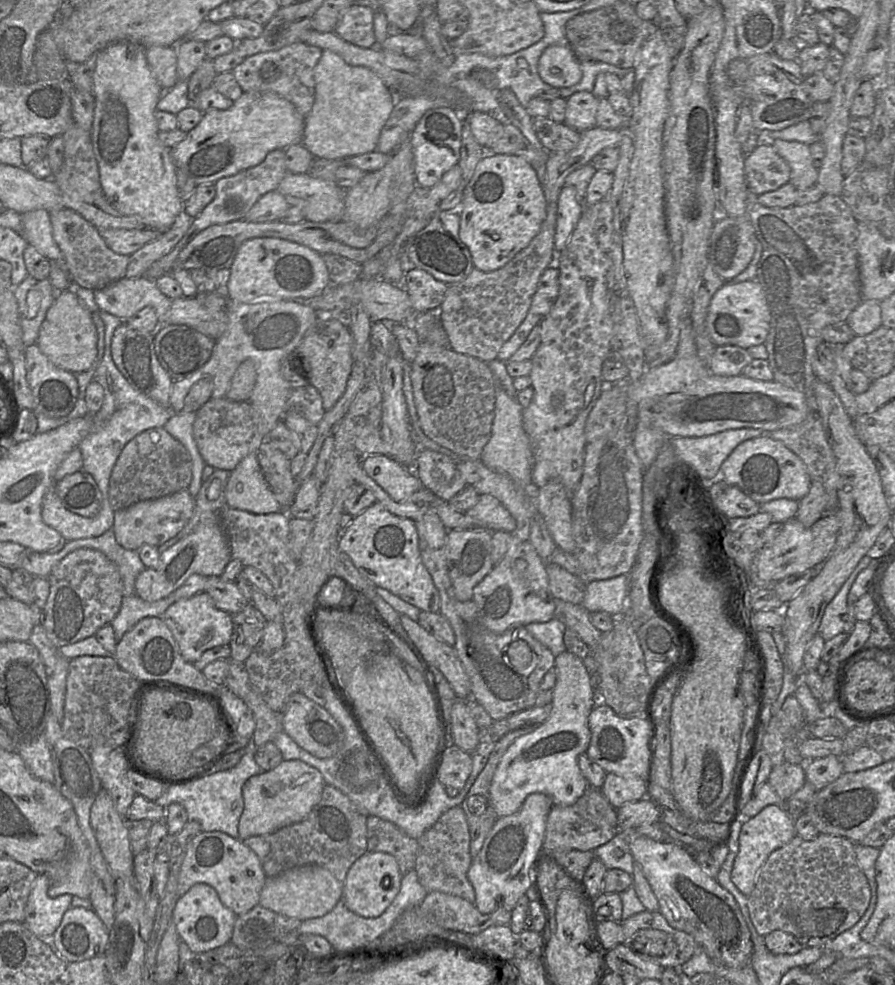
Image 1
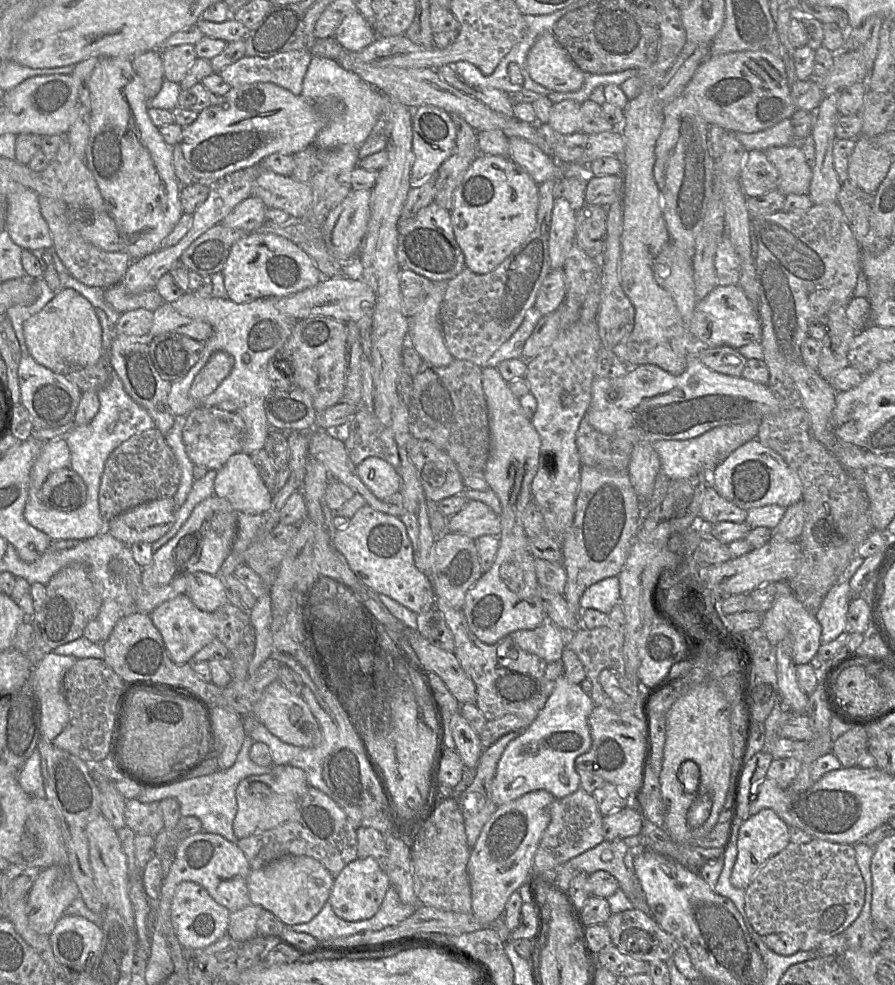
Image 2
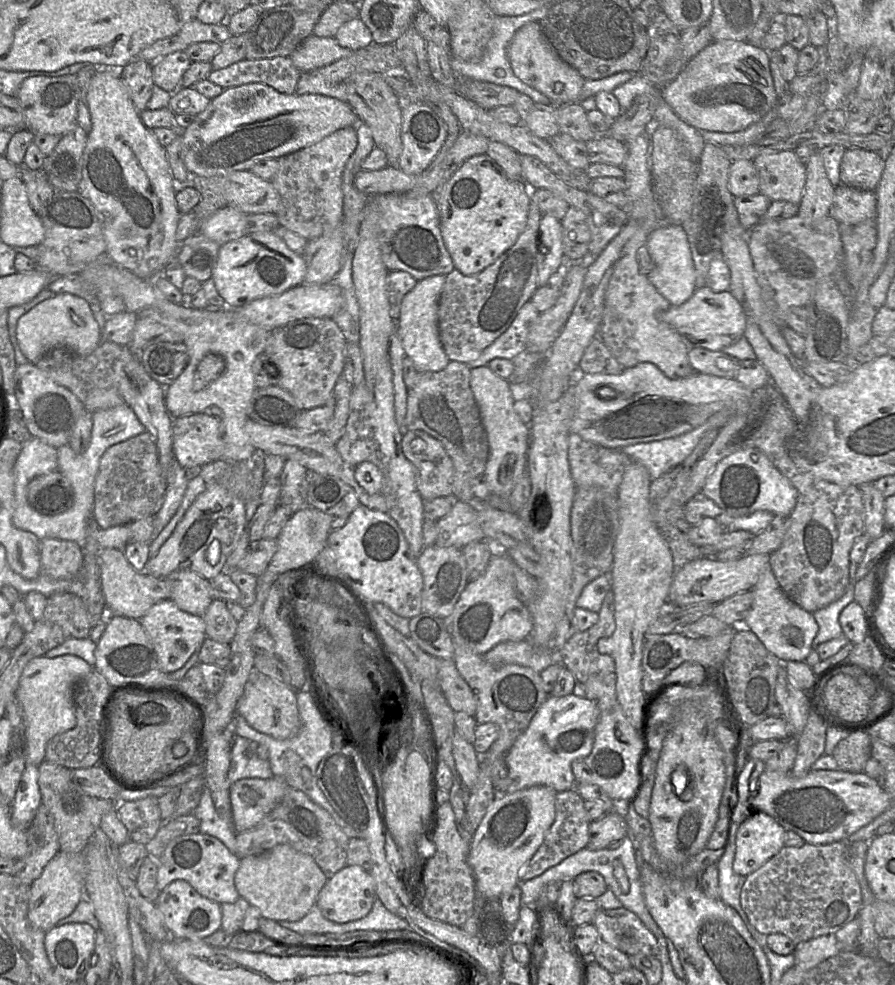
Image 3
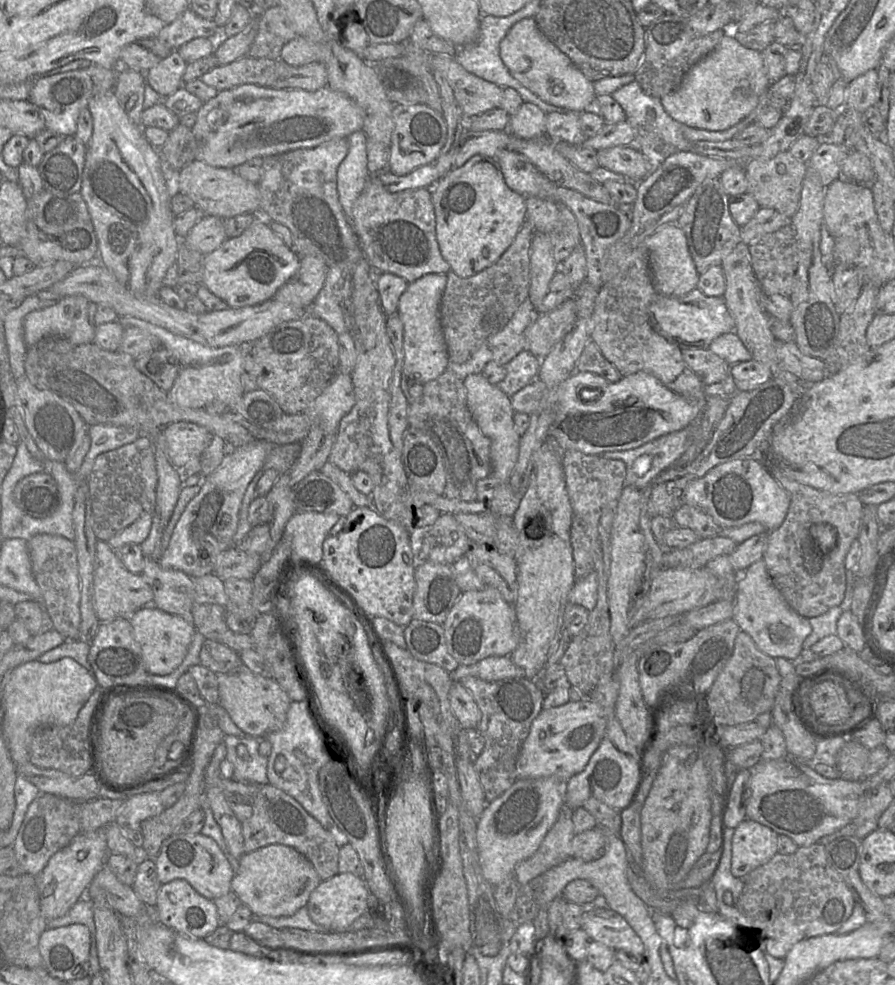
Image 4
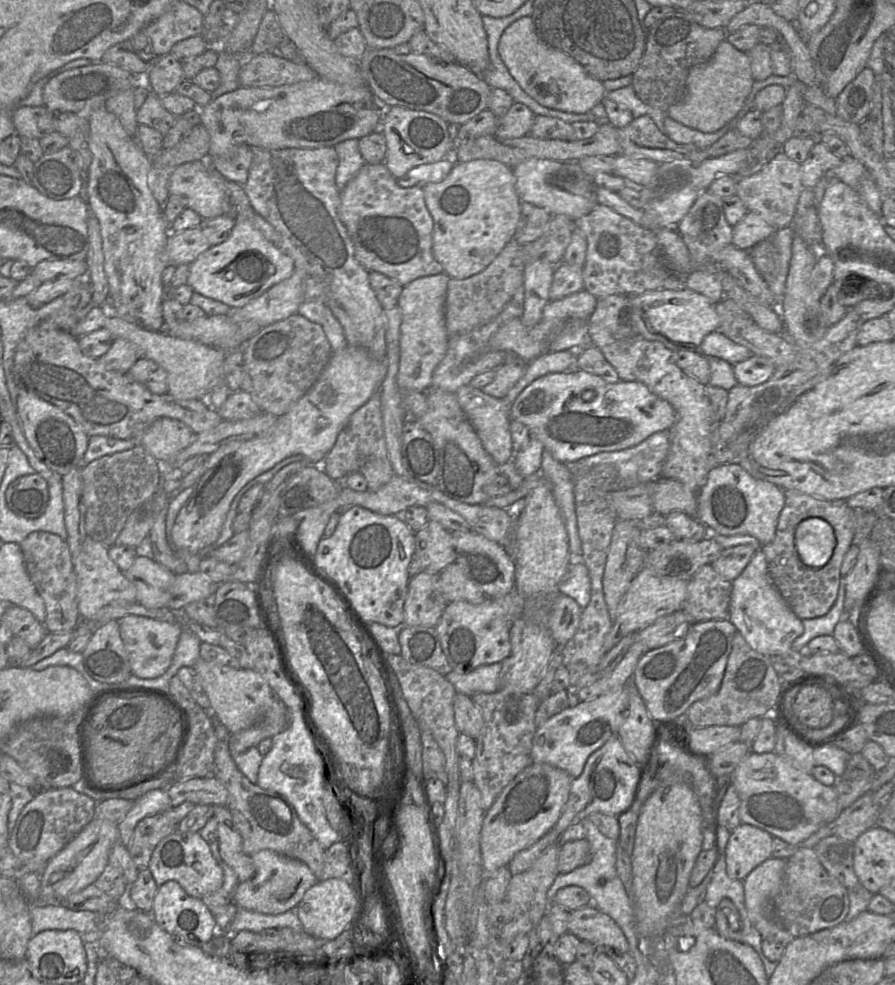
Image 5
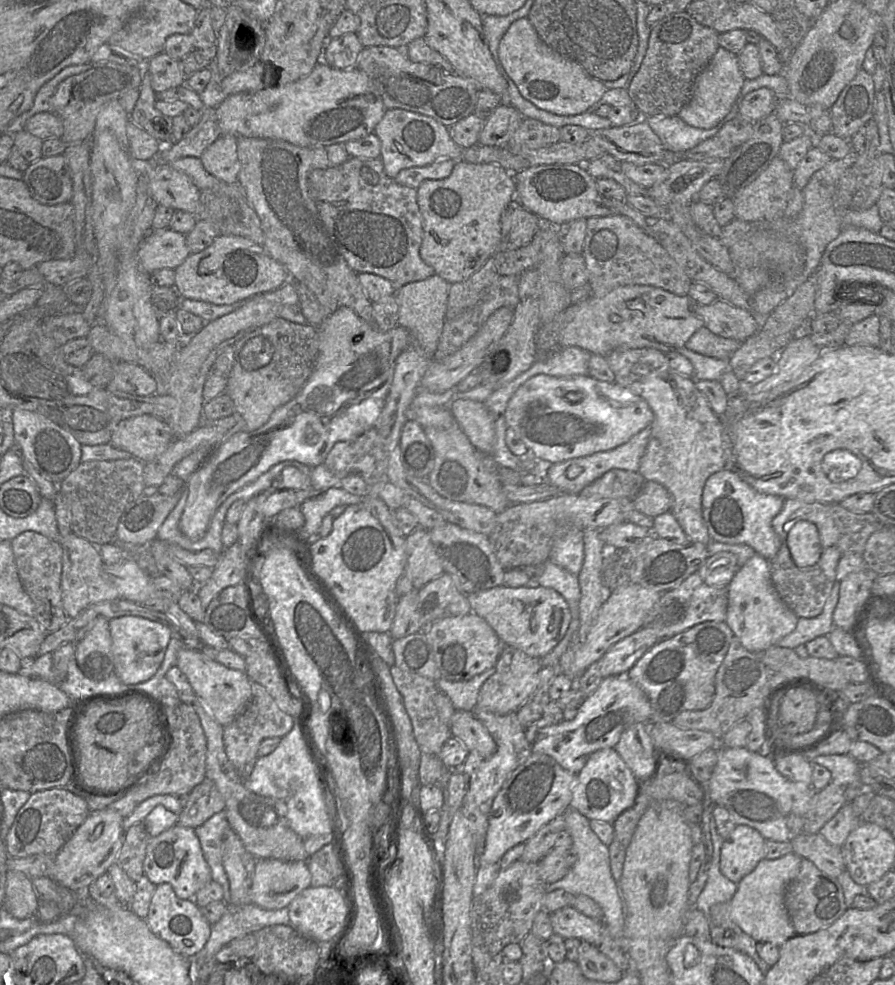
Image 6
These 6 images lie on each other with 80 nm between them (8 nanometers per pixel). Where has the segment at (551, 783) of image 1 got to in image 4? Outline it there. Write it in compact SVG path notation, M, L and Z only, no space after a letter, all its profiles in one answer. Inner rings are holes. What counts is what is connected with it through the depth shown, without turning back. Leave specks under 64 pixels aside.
M569 700L564 705L542 709L533 720L519 752L517 779L555 777L566 784L573 775L585 769L603 739L606 726L605 710L592 700Z

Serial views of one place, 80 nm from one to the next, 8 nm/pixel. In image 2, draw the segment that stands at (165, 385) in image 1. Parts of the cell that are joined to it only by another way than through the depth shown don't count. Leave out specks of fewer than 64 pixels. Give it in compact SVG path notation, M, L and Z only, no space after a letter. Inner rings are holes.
M116 334L111 343L110 367L122 382L125 392L144 408L154 422L154 428L165 437L174 423L175 415L168 406L167 396L171 383L160 377L149 353L148 337Z

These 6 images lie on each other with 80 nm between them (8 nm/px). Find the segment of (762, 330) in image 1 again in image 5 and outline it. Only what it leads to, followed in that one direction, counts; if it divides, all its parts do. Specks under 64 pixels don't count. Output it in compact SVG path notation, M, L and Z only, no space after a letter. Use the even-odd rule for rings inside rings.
M688 288L646 291L633 295L630 300L630 319L634 329L642 337L659 341L675 352L681 349L699 350L704 337L717 331L720 326L716 304Z

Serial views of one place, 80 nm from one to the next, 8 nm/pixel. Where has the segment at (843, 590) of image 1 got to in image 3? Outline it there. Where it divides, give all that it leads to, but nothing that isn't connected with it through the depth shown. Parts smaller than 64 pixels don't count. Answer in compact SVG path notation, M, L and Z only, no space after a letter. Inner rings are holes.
M850 563L849 568L849 585L844 595L828 606L819 609L813 613L814 618L819 626L817 635L813 640L813 647L817 647L823 642L840 637L843 632L839 623L839 616L843 609L854 601L854 585L856 572L860 563Z

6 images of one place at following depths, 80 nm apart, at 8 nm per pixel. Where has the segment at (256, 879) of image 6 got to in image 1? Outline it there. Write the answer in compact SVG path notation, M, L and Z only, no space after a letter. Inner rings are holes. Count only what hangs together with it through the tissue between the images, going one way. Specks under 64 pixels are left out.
M312 864L286 870L274 877L266 877L259 905L276 914L305 921L329 913L342 896L343 884L328 869Z

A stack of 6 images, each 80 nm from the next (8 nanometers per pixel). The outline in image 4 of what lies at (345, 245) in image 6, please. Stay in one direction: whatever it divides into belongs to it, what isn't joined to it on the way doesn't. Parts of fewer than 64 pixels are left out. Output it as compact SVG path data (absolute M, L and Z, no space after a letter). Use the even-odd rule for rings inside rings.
M370 174L367 183L354 203L353 230L360 241L362 253L377 273L397 275L409 284L427 274L447 274L450 265L443 258L436 237L436 217L429 188L389 192L382 184L379 174Z

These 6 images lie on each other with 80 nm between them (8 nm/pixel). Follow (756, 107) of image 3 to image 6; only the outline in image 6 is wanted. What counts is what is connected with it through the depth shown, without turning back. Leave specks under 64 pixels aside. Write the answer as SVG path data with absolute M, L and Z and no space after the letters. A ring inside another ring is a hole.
M719 47L709 64L696 77L692 97L677 116L690 126L713 128L729 113L744 82L737 54Z

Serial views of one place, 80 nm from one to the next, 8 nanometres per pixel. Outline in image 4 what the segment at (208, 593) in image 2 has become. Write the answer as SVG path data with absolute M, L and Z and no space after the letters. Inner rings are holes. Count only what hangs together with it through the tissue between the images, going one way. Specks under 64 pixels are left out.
M146 558L139 575L151 587L155 607L191 621L191 610L195 605L192 577L179 570L165 569L158 560L151 558Z

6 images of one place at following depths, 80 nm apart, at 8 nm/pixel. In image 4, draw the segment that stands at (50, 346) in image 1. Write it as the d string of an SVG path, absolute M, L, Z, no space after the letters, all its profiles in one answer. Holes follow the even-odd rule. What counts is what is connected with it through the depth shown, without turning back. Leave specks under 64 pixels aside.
M68 295L52 306L27 314L23 322L26 352L49 336L65 338L75 345L92 343L95 325L89 320L88 306L84 296Z

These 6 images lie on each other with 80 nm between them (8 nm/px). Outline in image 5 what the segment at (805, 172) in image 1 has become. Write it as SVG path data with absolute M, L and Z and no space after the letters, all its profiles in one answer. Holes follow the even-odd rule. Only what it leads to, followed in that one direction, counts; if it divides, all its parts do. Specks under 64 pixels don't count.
M780 151L759 172L738 180L736 195L743 201L749 212L759 213L777 229L789 227L803 189L801 174L801 164Z

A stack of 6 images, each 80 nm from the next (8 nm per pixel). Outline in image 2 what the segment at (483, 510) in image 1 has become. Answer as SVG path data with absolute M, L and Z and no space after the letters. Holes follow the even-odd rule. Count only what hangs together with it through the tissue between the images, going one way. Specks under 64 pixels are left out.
M481 501L469 503L457 514L448 518L447 532L465 535L473 540L485 535L499 536L500 515Z

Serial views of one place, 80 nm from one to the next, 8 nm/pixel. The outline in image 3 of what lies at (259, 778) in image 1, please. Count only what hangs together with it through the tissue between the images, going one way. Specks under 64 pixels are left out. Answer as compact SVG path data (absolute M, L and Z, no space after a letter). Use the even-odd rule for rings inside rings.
M277 776L244 778L230 785L232 823L236 833L258 825L282 800L288 785Z

